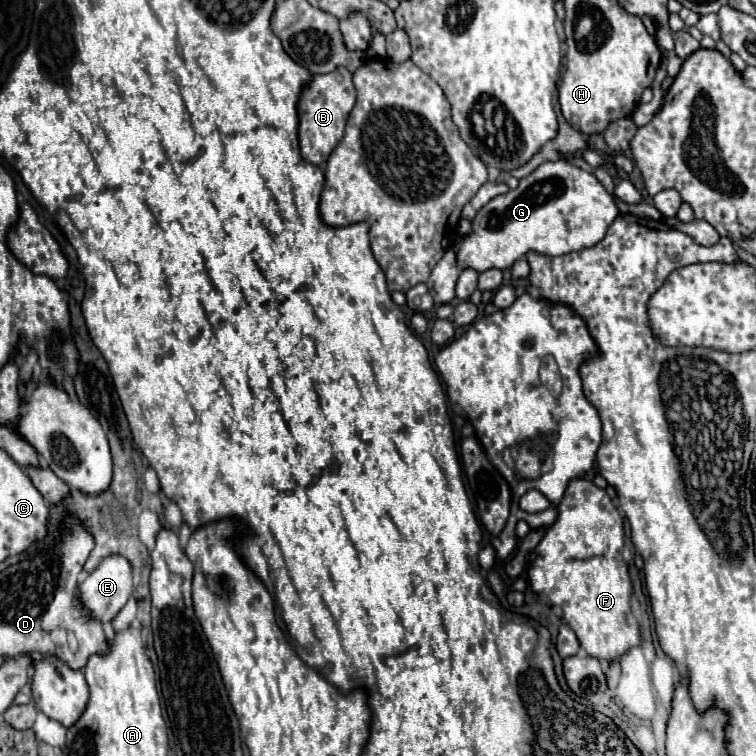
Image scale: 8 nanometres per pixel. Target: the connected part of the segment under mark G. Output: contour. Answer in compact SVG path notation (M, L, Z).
M564 159L546 161L530 175L522 177L516 189L510 189L504 195L494 197L472 221L472 233L456 243L456 263L460 269L474 269L476 273L484 273L486 269L510 269L516 259L526 255L528 251L538 251L544 255L564 255L570 251L586 249L600 243L620 215L614 197L602 187L602 183L592 175Z

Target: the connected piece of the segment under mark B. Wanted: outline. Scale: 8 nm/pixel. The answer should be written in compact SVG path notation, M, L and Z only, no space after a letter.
M334 69L334 73L312 77L312 81L302 91L298 103L298 115L300 115L298 137L300 137L300 151L306 161L324 167L328 155L344 135L344 127L354 103L356 103L356 89L352 83L352 73L348 69Z

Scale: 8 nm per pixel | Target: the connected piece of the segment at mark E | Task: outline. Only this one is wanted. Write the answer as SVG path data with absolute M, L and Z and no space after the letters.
M122 555L102 559L102 563L80 581L78 593L94 619L102 623L112 621L134 593L130 561Z

